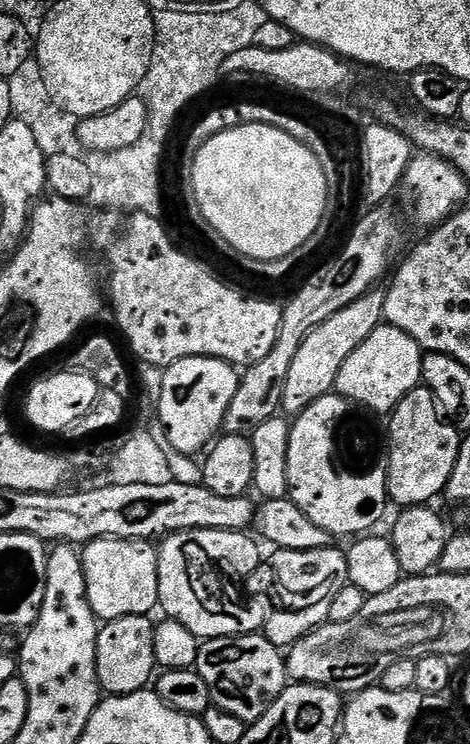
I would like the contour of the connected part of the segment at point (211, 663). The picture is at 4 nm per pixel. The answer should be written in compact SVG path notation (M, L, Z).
M262 634L223 636L203 641L198 650L195 669L198 674L202 674L202 678L206 678L206 686L210 686L213 705L226 710L226 714L234 714L234 718L242 718L242 722L247 725L262 718L262 714L266 714L266 710L270 710L272 703L290 684L288 666L281 649L275 648Z

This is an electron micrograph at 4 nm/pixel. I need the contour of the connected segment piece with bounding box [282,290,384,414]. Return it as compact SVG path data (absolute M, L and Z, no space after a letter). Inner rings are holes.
M373 290L367 292L358 302L346 306L346 310L338 310L322 326L318 326L296 348L294 362L290 366L290 374L286 374L286 386L282 390L282 408L285 413L298 414L306 410L318 398L329 395L335 389L338 370L342 370L342 362L370 338L372 331L384 320L384 292Z

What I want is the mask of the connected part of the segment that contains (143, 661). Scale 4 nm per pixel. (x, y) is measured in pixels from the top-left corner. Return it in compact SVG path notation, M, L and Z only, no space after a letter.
M151 615L114 618L101 627L96 639L96 673L101 689L108 696L142 692L153 683L158 665L154 654L156 624L152 619Z

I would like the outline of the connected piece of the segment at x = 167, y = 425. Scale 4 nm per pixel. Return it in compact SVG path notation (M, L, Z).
M205 356L182 358L164 369L158 421L174 449L184 456L195 457L196 452L203 453L217 439L224 426L226 410L230 410L230 402L234 402L240 377L241 373L225 360Z

